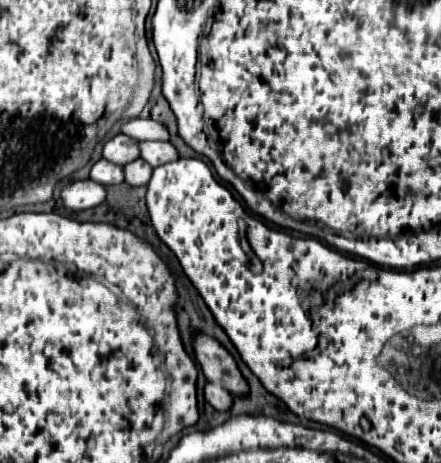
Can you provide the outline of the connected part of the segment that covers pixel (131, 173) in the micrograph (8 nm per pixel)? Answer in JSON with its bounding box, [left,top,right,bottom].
[123,158,153,186]

